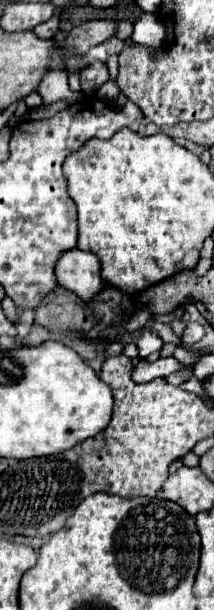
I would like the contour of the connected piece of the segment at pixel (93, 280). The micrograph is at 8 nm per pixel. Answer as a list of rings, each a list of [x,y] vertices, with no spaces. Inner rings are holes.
[[[72,248],[58,256],[54,274],[60,286],[72,290],[82,300],[90,300],[104,288],[98,258],[92,252],[84,252],[80,248]]]

